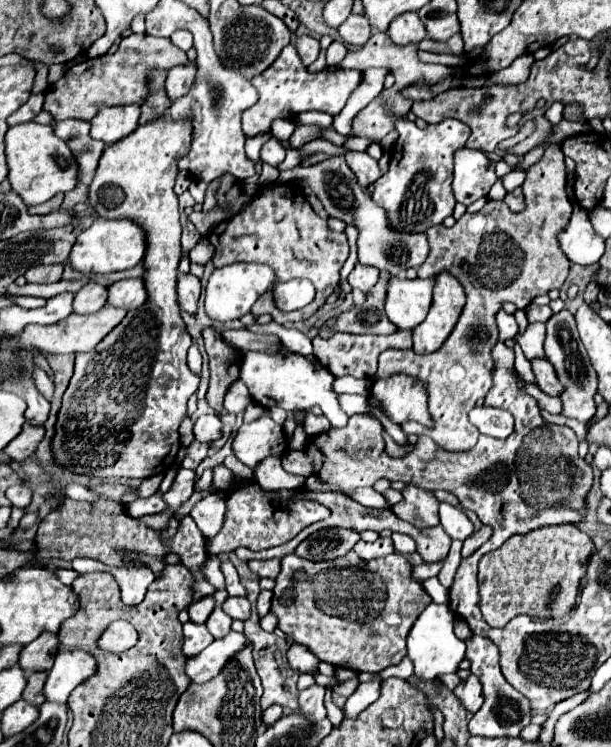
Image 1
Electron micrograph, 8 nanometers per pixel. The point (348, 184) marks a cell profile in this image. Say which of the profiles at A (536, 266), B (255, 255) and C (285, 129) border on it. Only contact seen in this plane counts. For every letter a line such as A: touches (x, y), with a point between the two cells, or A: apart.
A: touches (428, 251)
B: touches (287, 182)
C: apart

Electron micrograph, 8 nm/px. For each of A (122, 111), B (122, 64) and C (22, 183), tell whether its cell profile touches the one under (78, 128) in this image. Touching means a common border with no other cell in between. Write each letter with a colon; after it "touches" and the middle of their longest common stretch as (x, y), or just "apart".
A: touches (96, 138)
B: touches (73, 118)
C: touches (68, 148)

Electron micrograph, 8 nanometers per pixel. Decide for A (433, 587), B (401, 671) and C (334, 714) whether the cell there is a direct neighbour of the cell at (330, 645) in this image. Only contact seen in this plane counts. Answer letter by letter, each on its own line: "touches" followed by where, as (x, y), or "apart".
A: touches (425, 591)
B: touches (392, 665)
C: apart

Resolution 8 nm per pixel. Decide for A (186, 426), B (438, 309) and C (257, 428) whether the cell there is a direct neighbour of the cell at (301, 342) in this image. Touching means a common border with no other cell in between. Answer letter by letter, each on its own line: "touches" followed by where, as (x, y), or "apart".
A: apart
B: apart
C: apart

